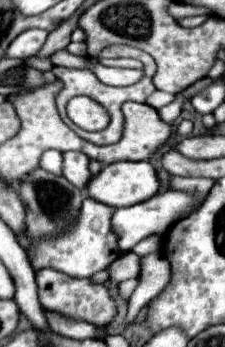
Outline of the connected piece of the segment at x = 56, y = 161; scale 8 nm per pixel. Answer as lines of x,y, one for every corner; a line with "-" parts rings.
48,150
46,154
42,154
42,168
48,168
48,172
62,176
62,154
56,150

